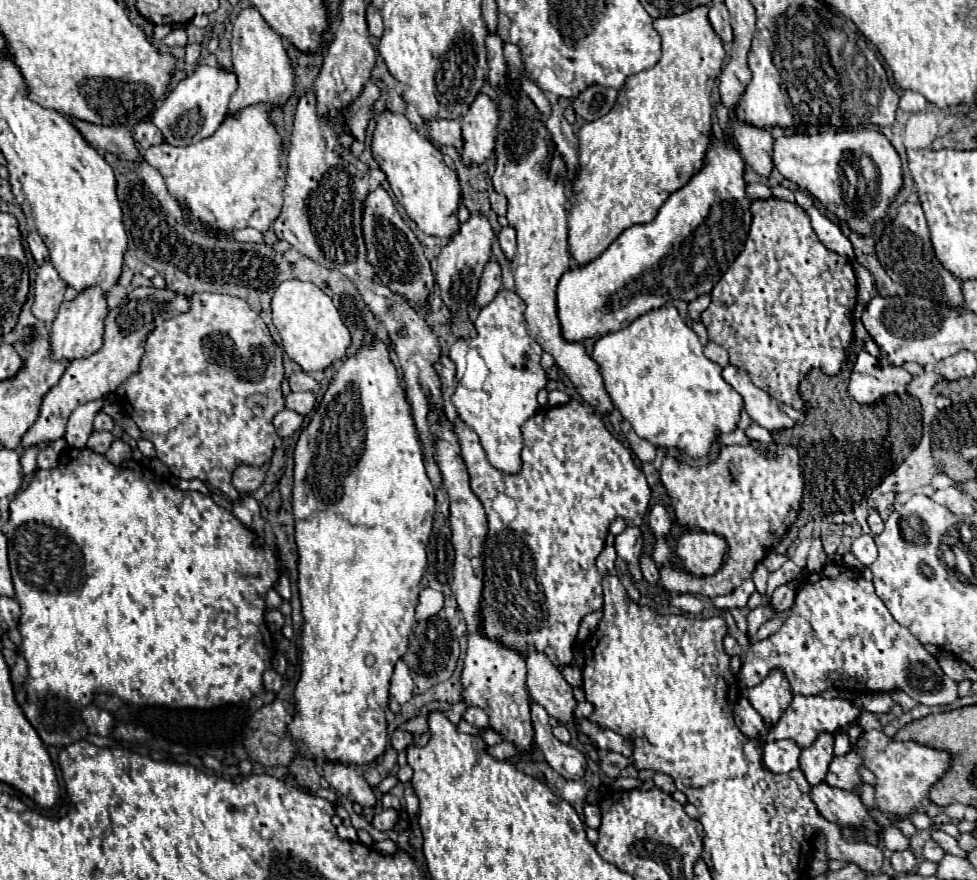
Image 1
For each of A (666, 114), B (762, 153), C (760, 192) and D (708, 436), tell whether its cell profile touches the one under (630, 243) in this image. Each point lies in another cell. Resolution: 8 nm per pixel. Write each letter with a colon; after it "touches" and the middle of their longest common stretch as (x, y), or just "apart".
A: touches (660, 206)
B: touches (742, 157)
C: touches (747, 193)
D: touches (634, 320)

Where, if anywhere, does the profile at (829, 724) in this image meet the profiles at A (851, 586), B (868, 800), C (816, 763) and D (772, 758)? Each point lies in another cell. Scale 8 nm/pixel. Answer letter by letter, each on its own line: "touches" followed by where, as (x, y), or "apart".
A: touches (807, 695)
B: apart
C: touches (816, 737)
D: touches (785, 739)

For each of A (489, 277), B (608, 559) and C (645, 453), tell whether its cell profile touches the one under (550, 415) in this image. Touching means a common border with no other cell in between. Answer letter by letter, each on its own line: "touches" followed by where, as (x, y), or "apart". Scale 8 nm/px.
A: apart
B: touches (596, 560)
C: touches (631, 451)

